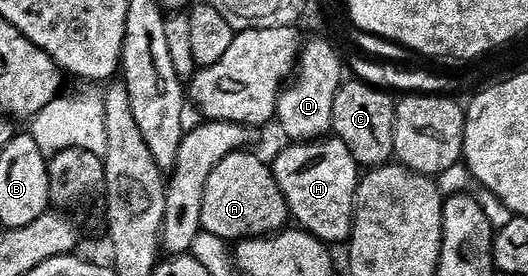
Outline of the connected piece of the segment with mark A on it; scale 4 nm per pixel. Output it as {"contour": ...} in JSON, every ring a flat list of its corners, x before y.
{"contour":[[254,151,224,155,224,159,212,167,208,183,204,183,204,199,200,199,201,232,221,237,227,243,237,243,244,237,268,237,287,228,291,220,273,168,250,152]]}

